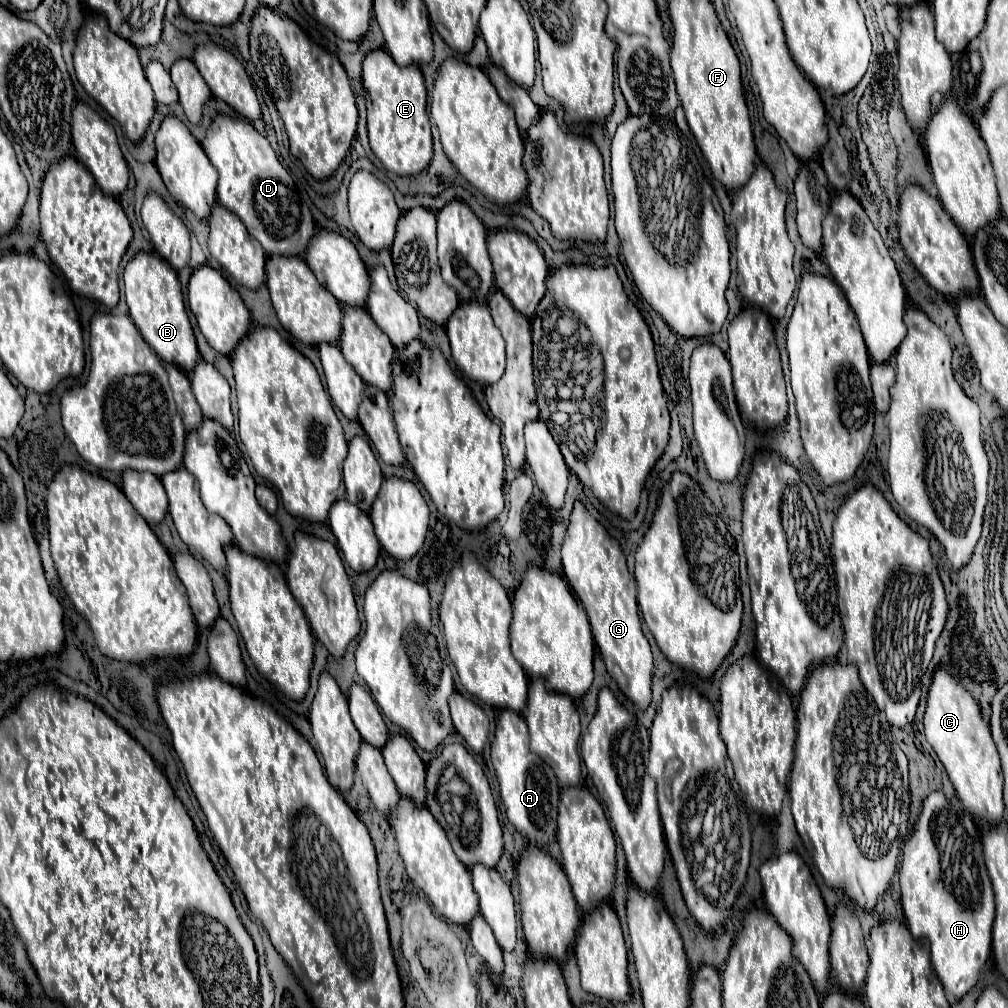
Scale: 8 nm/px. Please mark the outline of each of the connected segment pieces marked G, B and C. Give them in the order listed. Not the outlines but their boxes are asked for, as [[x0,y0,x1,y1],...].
[[563,500,653,708],[123,252,199,374],[923,666,1005,824]]

